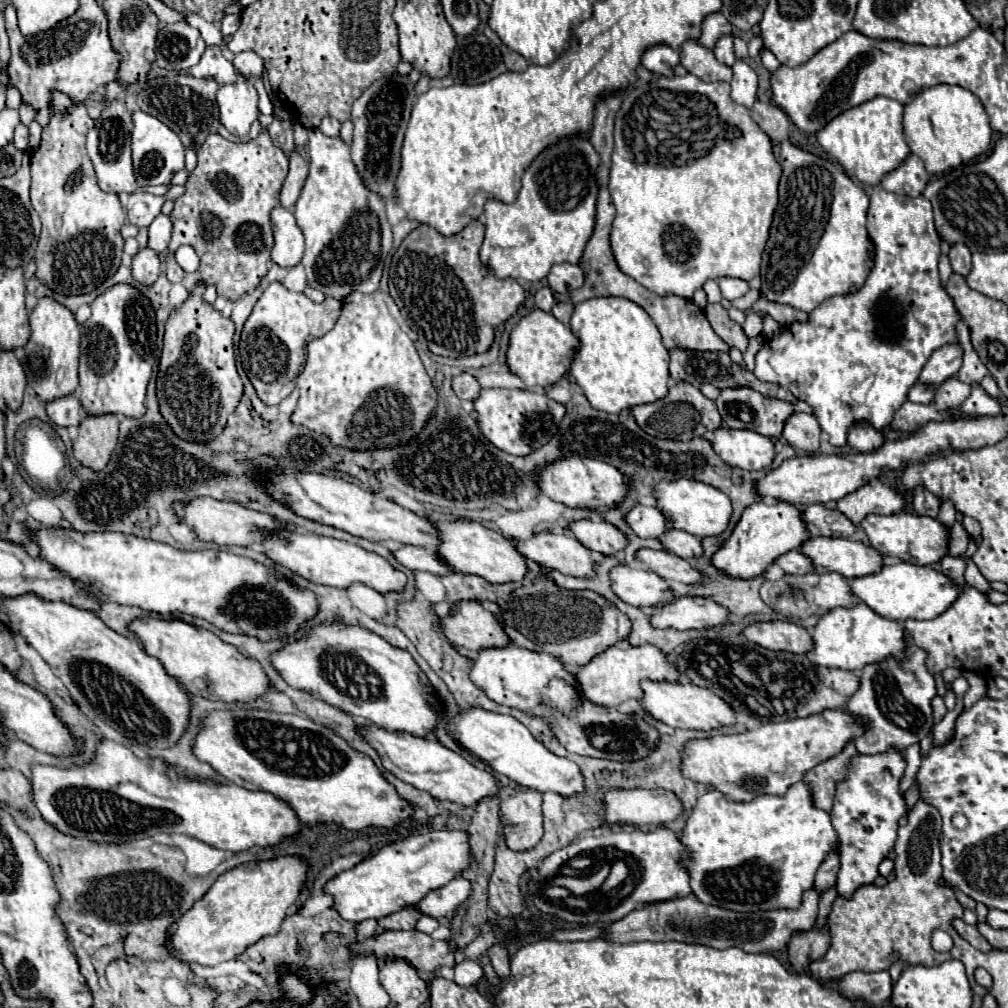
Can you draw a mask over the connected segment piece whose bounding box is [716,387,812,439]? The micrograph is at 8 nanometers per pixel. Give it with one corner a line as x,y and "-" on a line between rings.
728,387
720,393
720,397
716,399
716,407
724,419
724,423
730,427
730,429
750,429
750,431
756,431
764,437
770,437
770,439
778,439
782,437
782,429
788,421
788,417
792,413
812,413
812,407
804,401
798,401
798,403
788,403
788,401
782,401
782,399
772,399
772,397
764,397
762,393
750,389
750,387

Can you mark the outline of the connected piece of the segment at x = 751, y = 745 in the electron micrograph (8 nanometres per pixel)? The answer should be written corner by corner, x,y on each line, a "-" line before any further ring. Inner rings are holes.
826,709
804,719
764,723
756,729
734,735
716,735
710,739
692,739
682,749
680,771
686,779
710,785
730,801
752,801
762,795
784,795
786,789
806,775
814,765
834,757
860,733
860,721
848,713

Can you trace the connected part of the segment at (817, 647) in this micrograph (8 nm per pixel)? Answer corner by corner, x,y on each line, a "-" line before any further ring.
858,603
854,607
836,607
824,613
812,629
812,649
804,653
804,657
816,665
854,671
882,661
888,655
902,657
904,645
904,629
896,621
884,621
884,617
876,617
872,609

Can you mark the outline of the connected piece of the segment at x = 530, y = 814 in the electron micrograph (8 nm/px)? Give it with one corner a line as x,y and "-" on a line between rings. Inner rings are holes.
520,787
514,795
500,801
502,821
506,823
506,843
514,851
534,847
542,829
542,795
534,789

